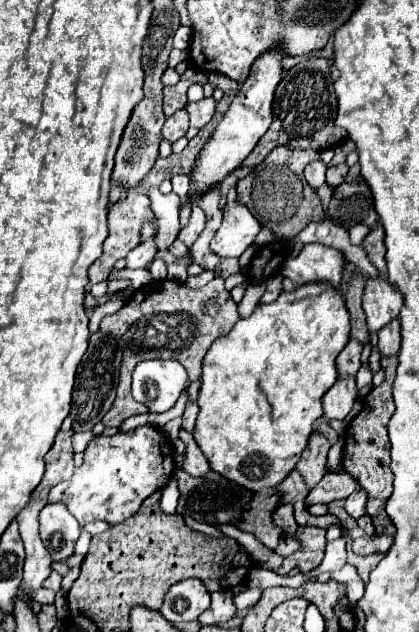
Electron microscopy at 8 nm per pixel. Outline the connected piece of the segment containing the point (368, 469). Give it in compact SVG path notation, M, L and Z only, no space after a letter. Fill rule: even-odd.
M397 355L395 357L381 357L381 367L385 371L385 381L375 387L363 401L361 413L351 421L351 425L345 431L345 447L343 447L343 469L369 493L367 495L367 515L373 519L375 533L379 535L395 535L395 525L385 513L385 503L393 491L393 473L389 469L389 435L387 435L387 423L393 417L393 381L395 381L395 369L397 369Z

